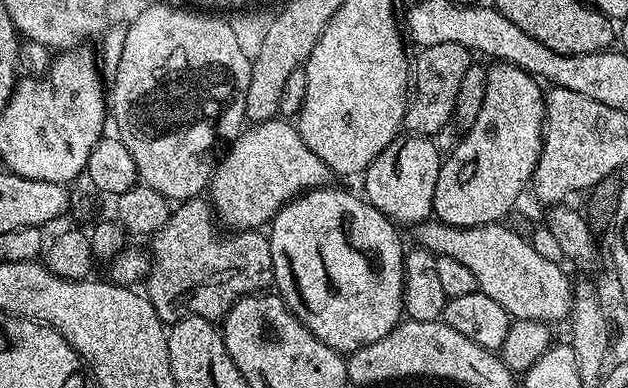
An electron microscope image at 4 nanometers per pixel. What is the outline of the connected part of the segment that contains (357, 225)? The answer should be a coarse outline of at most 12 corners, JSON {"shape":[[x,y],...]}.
{"shape":[[336,186],[269,225],[274,287],[350,354],[404,319],[400,229]]}

